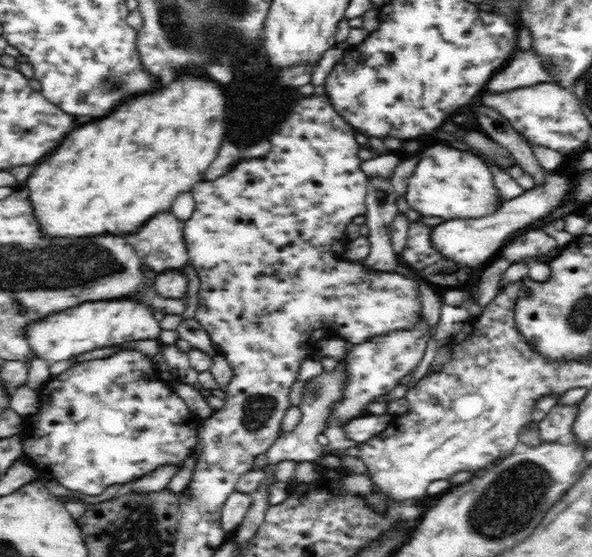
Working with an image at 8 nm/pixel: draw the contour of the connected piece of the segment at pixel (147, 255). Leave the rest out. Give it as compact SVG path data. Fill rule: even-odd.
M170 209L160 212L156 219L148 219L142 229L138 229L134 235L124 235L126 242L136 250L143 265L149 267L154 273L162 273L164 269L182 269L186 263L190 264L190 256L186 253L187 243L184 242L184 249L166 249L166 247L178 247L178 239L182 239L184 222L180 221Z

